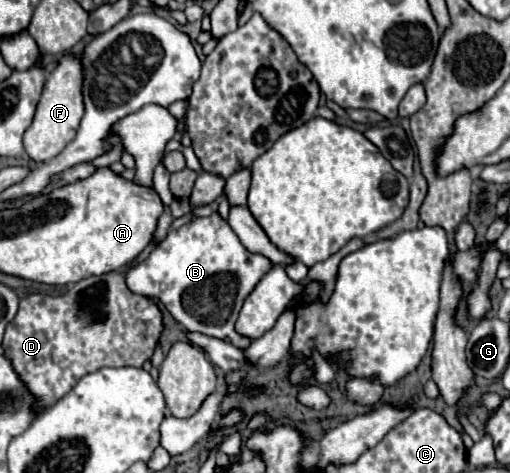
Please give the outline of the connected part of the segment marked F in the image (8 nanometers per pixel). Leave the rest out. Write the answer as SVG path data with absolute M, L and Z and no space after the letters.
M64 54L58 66L48 74L42 98L36 108L34 122L30 130L24 134L24 146L32 160L48 162L52 160L76 134L80 120L84 116L84 96L82 96L82 82L84 82L84 68L82 58L78 54Z

